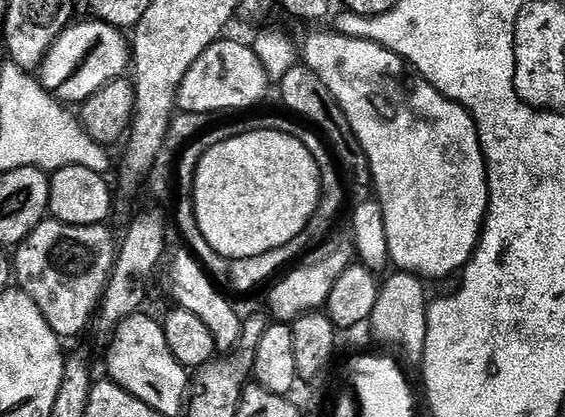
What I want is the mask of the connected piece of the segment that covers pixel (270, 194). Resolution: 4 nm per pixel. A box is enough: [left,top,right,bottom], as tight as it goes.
[193,128,321,262]

